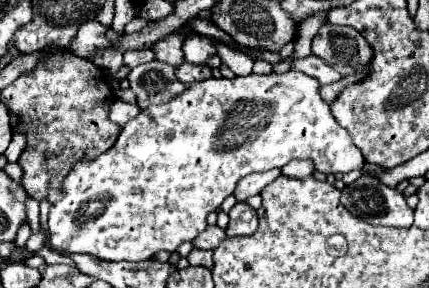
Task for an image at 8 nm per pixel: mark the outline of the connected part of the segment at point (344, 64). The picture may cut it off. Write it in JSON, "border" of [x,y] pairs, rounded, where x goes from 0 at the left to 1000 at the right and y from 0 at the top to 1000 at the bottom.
{"border":[[[758,80],[730,135],[730,184],[795,260],[851,253],[851,267],[860,267],[869,170],[823,94]]]}

